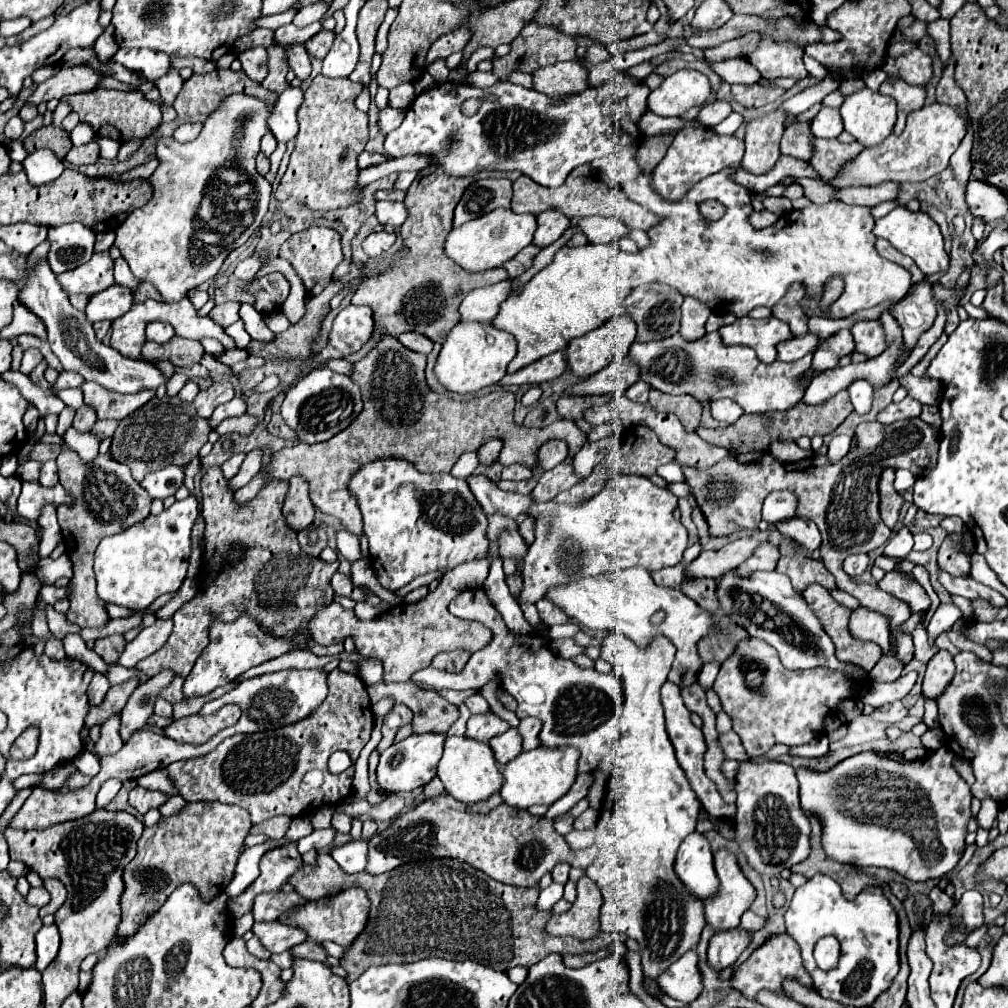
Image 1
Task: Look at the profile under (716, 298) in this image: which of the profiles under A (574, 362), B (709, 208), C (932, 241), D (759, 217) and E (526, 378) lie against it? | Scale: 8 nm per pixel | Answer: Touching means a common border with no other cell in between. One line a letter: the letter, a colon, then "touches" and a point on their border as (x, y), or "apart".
A: touches (590, 330)
B: touches (715, 200)
C: touches (872, 229)
D: touches (759, 228)
E: touches (535, 361)

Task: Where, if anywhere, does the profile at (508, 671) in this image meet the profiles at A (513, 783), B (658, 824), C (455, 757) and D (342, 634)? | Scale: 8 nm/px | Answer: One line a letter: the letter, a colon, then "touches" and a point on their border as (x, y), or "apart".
A: touches (566, 746)
B: touches (622, 685)
C: apart
D: touches (470, 620)

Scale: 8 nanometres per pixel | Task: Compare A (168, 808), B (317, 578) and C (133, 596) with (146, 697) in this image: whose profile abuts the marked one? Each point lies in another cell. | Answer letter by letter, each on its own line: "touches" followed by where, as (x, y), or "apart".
A: apart
B: touches (165, 668)
C: apart

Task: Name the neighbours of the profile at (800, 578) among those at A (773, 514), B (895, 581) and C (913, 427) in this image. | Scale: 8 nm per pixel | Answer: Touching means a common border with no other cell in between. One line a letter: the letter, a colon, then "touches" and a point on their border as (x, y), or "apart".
A: apart
B: apart
C: touches (829, 571)

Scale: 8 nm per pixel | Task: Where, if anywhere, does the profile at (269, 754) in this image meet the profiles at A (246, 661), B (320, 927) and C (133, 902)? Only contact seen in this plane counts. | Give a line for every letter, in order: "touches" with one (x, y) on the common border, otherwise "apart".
A: apart
B: apart
C: touches (227, 804)

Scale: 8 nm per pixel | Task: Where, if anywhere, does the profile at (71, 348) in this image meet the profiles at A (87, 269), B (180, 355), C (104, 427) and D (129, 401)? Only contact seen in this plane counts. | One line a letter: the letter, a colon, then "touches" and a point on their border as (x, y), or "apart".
A: touches (61, 285)
B: touches (147, 359)
C: apart
D: touches (118, 392)

